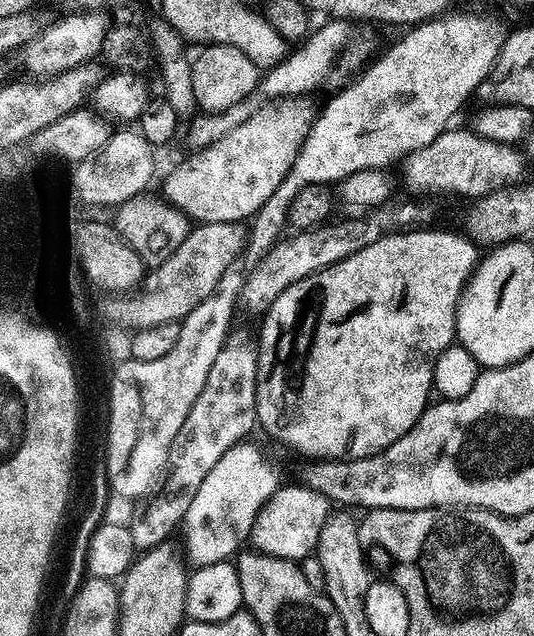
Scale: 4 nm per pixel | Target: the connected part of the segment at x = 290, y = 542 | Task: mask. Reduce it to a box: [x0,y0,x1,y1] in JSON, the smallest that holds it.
[249,485,332,560]

